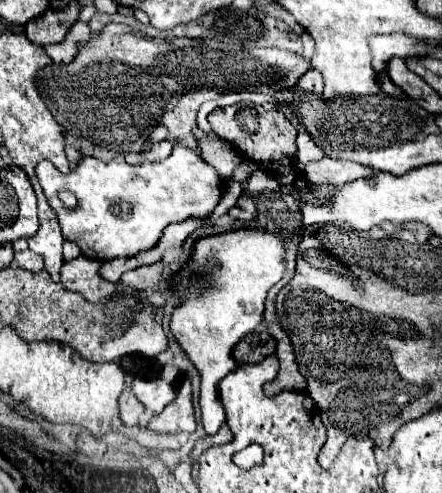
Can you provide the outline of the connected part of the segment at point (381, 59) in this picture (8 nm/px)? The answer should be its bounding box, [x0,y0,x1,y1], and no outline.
[369,35,425,71]

